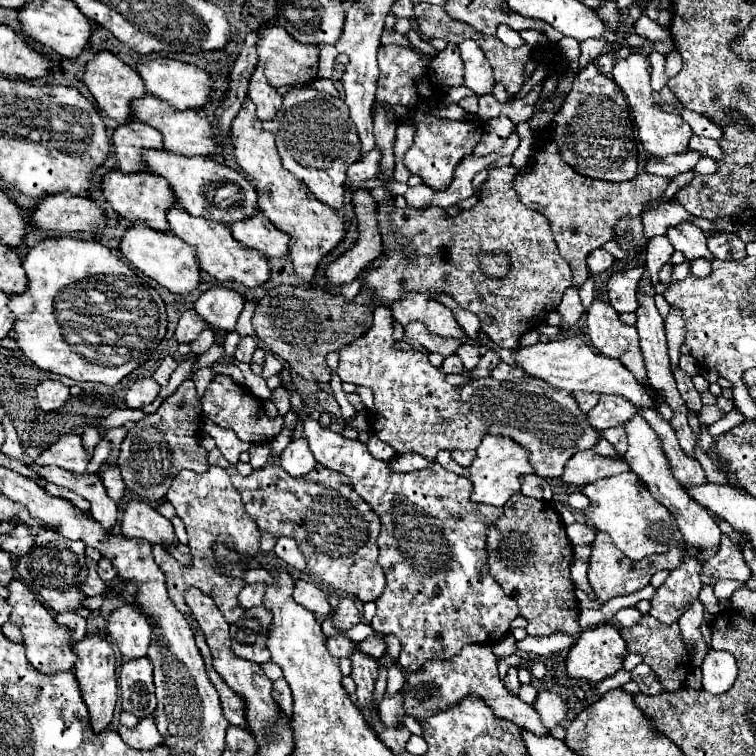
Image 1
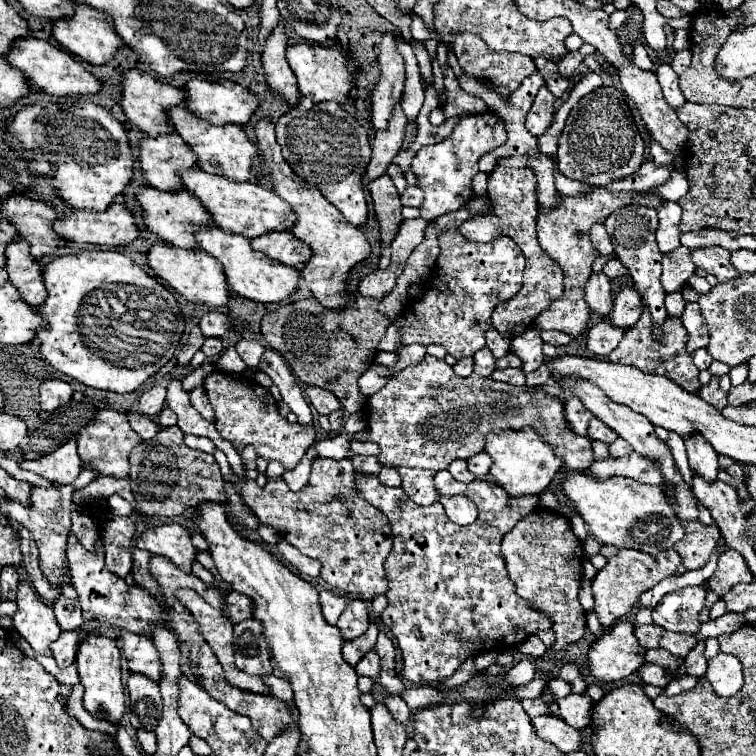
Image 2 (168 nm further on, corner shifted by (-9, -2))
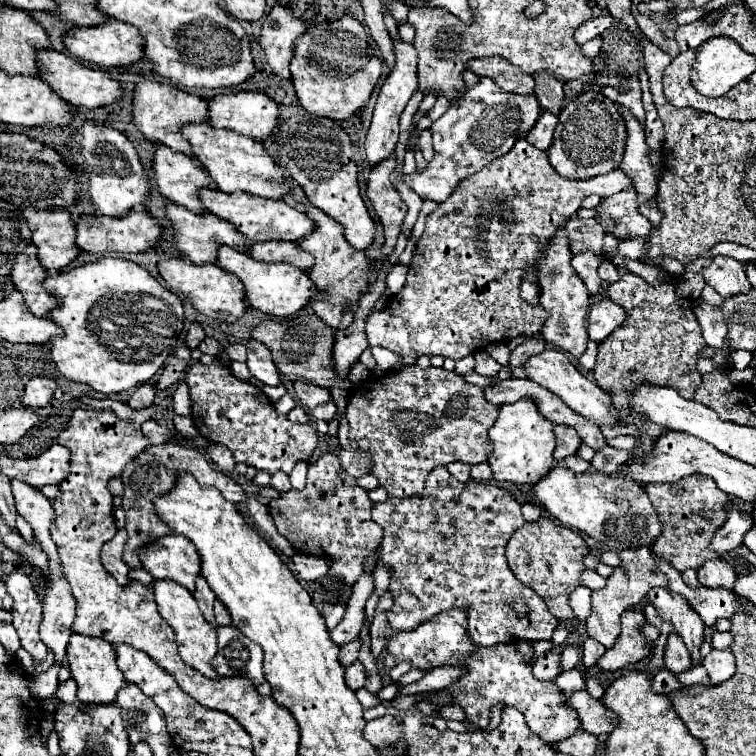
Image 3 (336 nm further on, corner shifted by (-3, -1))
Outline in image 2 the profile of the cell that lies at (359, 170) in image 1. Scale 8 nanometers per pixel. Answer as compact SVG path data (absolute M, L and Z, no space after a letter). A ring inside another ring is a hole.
M402 100L396 104L396 108L392 110L392 118L388 122L388 130L378 130L374 134L372 140L372 160L366 168L366 176L370 180L382 176L388 168L388 164L392 162L392 158L400 152L402 148L402 140L406 134L406 114L402 110Z

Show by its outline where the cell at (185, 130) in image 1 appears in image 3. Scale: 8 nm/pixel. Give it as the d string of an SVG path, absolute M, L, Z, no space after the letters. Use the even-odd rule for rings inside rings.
M188 123L180 131L190 141L194 155L202 161L206 171L212 175L218 189L226 193L246 191L268 199L282 199L292 189L290 183L286 183L286 173L272 161L272 157L262 147L262 143L238 135L230 129L214 129L208 123Z

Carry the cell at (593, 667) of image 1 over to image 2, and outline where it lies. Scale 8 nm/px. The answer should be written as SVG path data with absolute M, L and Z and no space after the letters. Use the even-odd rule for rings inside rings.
M620 620L588 650L590 672L602 682L630 676L644 664L646 650L634 636L634 624Z

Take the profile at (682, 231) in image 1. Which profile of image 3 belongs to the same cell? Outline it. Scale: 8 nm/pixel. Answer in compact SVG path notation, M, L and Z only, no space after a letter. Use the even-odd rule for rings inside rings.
M718 255L710 259L710 265L702 269L702 275L710 287L714 287L722 297L730 297L748 291L752 285L746 279L744 265L730 257Z

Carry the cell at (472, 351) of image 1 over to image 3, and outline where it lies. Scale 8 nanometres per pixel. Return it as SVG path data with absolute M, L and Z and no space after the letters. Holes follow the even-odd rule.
M476 351L474 359L476 359L474 373L478 373L478 375L496 375L502 369L502 365L498 361L494 361L486 351Z

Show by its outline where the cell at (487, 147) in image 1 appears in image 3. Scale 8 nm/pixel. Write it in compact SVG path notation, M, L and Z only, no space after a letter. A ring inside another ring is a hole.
M520 137L506 155L490 161L490 165L474 173L474 177L460 181L454 193L426 217L426 229L422 239L416 243L416 255L410 261L404 289L390 299L386 309L370 313L366 321L370 345L386 347L402 357L442 355L462 359L478 349L486 349L494 341L510 341L518 335L534 335L546 321L548 313L540 305L528 305L522 301L518 285L524 267L534 265L534 257L546 249L546 241L554 237L554 231L580 209L580 201L584 197L598 195L604 199L630 189L632 185L634 179L622 169L586 181L564 179L554 173L546 151L536 149L524 137ZM502 205L510 205L510 209L518 213L518 221L510 229L506 229L500 221L502 213L498 213L498 209L502 209Z

